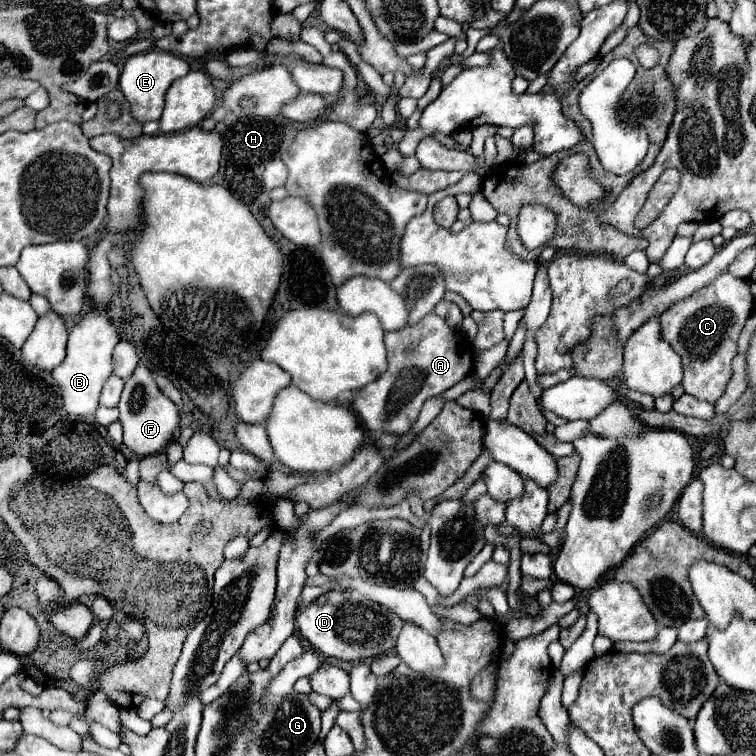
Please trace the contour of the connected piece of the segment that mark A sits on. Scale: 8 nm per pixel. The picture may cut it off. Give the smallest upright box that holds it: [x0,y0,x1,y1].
[354,313,474,433]

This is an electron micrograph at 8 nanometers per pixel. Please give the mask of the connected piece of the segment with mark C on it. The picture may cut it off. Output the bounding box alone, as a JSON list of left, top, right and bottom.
[660,271,754,403]

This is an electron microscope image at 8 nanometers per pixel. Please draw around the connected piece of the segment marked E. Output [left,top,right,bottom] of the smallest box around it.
[120,49,190,123]

